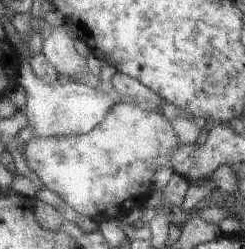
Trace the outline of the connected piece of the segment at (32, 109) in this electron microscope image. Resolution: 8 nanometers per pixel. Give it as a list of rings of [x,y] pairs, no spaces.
[[[28,62],[19,66],[16,83],[24,88],[26,92],[26,105],[23,113],[28,117],[28,125],[34,131],[36,139],[46,139],[52,135],[82,135],[93,131],[106,113],[116,105],[123,97],[116,91],[106,92],[100,86],[92,87],[83,85],[76,80],[71,80],[66,85],[58,83],[46,84],[40,80],[31,70]]]

